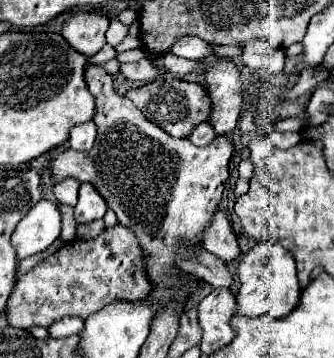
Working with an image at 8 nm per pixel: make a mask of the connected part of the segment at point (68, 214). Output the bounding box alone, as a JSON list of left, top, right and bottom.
[58,205,76,241]

